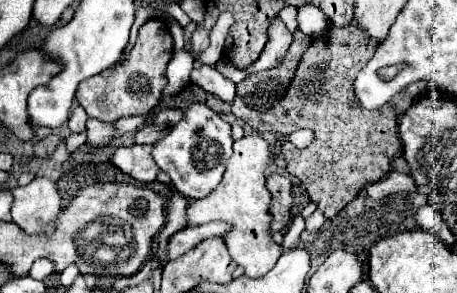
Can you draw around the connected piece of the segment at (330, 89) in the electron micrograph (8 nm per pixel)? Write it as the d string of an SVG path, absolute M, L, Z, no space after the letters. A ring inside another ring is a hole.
M354 26L346 28L330 28L330 32L324 38L318 38L312 42L308 52L304 54L298 72L286 92L286 96L268 112L260 114L258 110L248 108L242 98L236 98L232 102L232 114L242 118L246 124L250 124L256 132L274 132L274 134L286 134L286 130L296 130L296 128L310 128L316 134L314 144L308 150L302 150L300 154L292 156L294 160L285 160L288 172L292 176L298 176L302 186L308 190L310 200L318 202L318 208L324 212L328 220L332 220L348 202L352 202L366 184L382 180L390 170L392 170L392 160L400 154L402 144L398 138L398 116L400 110L406 110L412 104L412 96L406 96L408 92L412 94L412 88L406 88L402 94L402 100L390 100L390 104L384 104L380 110L366 110L362 104L358 104L358 98L354 94L354 78L356 74L366 66L368 58L372 58L376 46L374 42L366 42L364 36L358 32Z

